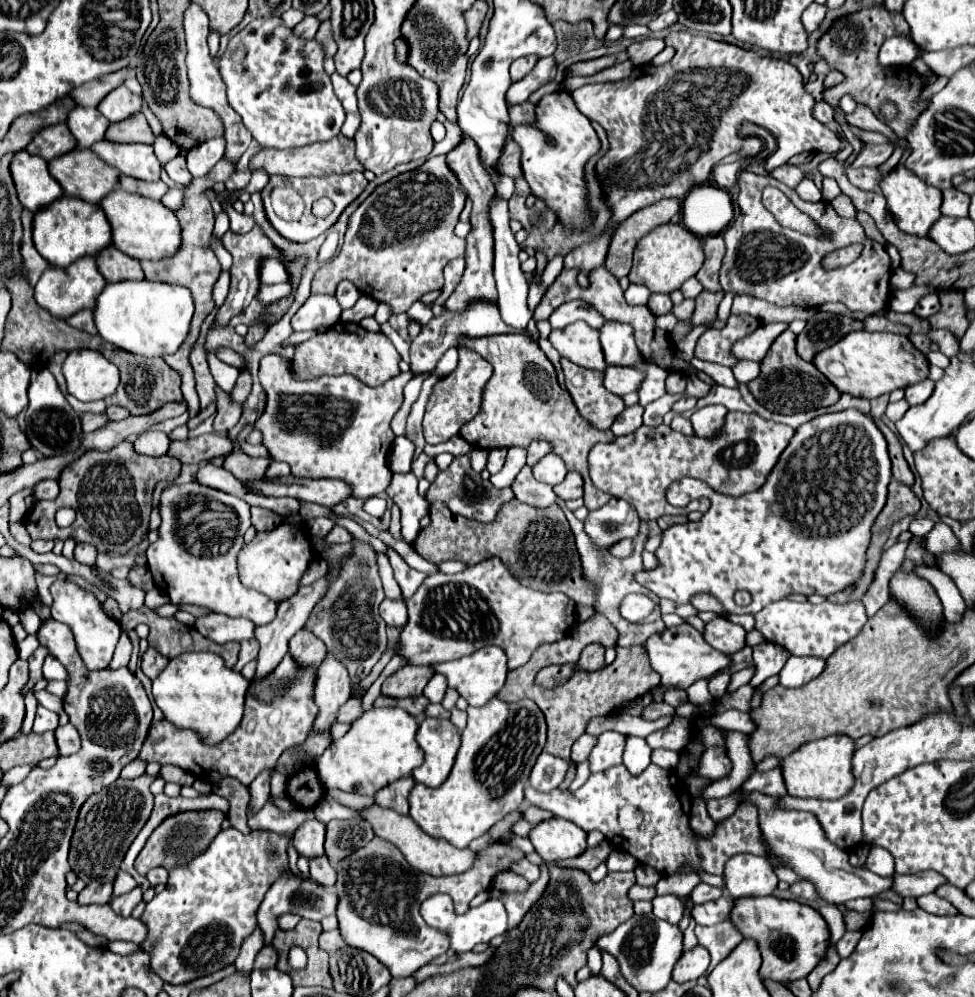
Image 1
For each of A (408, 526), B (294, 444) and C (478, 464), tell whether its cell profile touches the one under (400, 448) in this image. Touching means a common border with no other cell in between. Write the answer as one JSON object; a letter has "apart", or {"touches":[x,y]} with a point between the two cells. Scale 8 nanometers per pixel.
{"A":{"touches":[401,472]},"B":{"touches":[388,454]},"C":"apart"}

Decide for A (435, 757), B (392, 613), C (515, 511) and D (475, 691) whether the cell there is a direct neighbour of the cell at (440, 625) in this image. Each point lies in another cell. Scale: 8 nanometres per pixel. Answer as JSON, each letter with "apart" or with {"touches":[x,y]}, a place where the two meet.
{"A":"apart","B":{"touches":[407,612]},"C":{"touches":[520,578]},"D":{"touches":[474,652]}}

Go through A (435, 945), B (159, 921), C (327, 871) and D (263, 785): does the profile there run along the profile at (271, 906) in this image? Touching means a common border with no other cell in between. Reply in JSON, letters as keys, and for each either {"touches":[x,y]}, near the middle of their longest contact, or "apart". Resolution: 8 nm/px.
{"A":{"touches":[338,899]},"B":{"touches":[265,894]},"C":{"touches":[319,882]},"D":"apart"}

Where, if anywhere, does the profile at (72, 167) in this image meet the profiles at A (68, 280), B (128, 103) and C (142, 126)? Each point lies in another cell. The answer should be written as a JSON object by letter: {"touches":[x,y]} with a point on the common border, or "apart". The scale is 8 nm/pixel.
{"A":"apart","B":"apart","C":"apart"}

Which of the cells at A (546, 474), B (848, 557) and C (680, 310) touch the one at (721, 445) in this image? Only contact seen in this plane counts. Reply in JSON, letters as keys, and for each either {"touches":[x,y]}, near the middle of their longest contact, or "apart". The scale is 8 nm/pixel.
{"A":"apart","B":{"touches":[725,493]},"C":"apart"}

